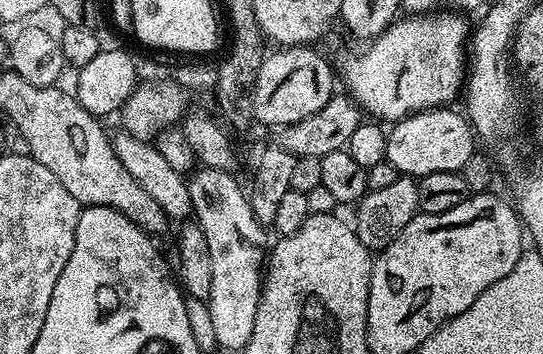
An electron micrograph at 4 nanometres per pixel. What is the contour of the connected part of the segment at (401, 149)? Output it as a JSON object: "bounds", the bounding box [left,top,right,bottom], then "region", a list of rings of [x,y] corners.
{"bounds":[387,107,478,178],"region":[[[455,107],[427,108],[425,112],[415,112],[412,116],[405,116],[403,120],[395,121],[387,129],[388,133],[388,158],[398,171],[403,175],[419,178],[426,174],[438,174],[438,170],[447,172],[461,171],[466,162],[470,162],[472,153],[477,151],[478,140],[474,129],[463,111],[455,112]]]}

